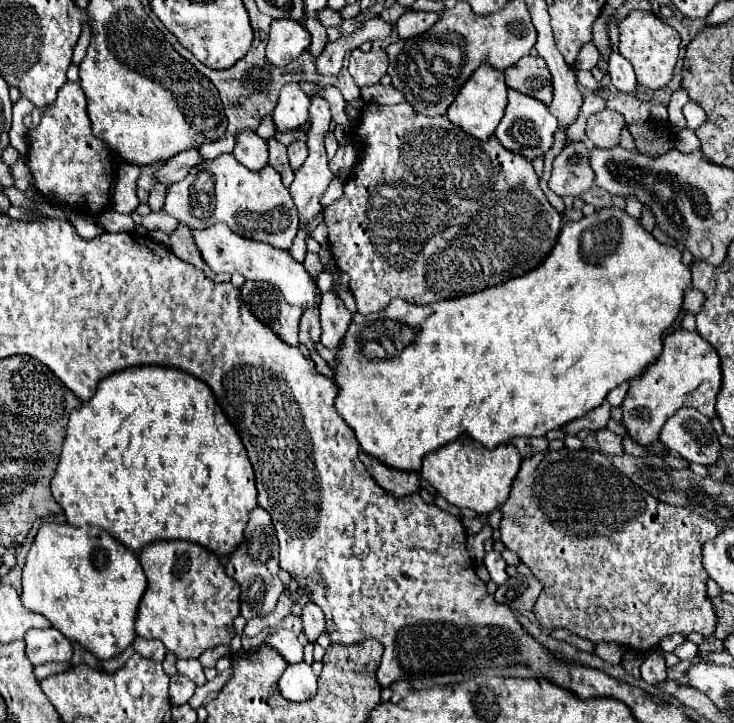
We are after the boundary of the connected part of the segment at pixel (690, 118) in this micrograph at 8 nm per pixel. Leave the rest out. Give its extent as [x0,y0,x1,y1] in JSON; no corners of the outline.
[684,101,704,129]

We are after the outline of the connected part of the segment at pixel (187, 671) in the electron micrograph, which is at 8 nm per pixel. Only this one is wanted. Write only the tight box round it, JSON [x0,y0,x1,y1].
[176,659,206,685]

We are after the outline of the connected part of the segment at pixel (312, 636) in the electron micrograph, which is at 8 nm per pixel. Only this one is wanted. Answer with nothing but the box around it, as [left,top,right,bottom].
[302,601,324,641]

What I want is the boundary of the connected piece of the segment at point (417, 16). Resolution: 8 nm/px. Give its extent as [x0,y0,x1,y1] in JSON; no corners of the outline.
[396,9,440,39]

